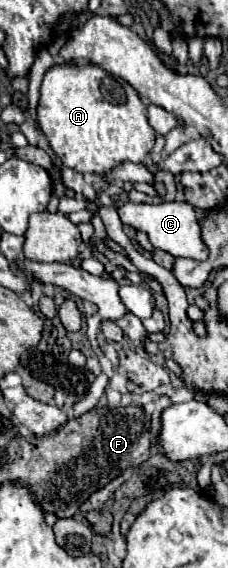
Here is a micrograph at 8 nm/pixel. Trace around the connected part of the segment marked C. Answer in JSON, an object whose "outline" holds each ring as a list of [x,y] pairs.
{"outline":[[[171,201],[171,203],[159,203],[159,205],[133,205],[133,203],[123,203],[119,209],[119,217],[123,223],[141,229],[149,235],[153,247],[169,251],[175,257],[187,257],[195,261],[205,261],[207,257],[207,247],[201,241],[201,227],[195,217],[193,205],[187,201]]]}

